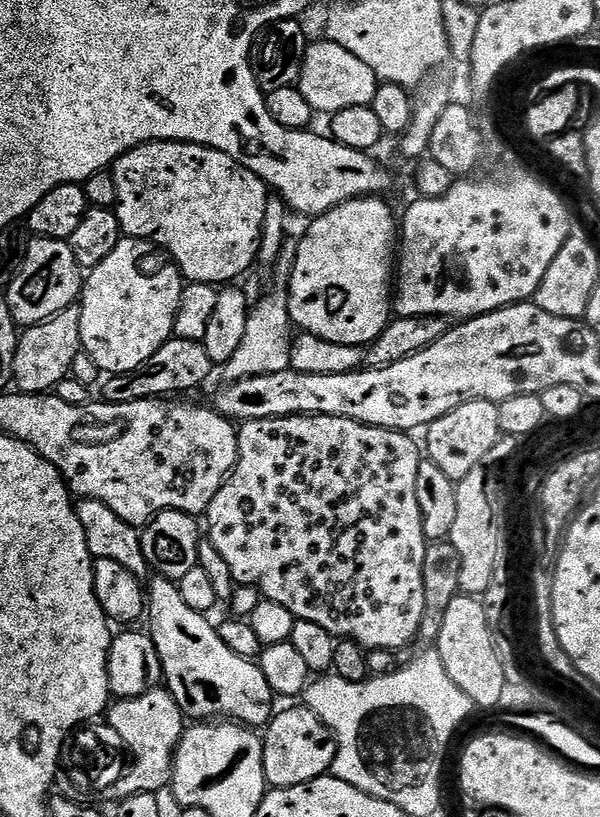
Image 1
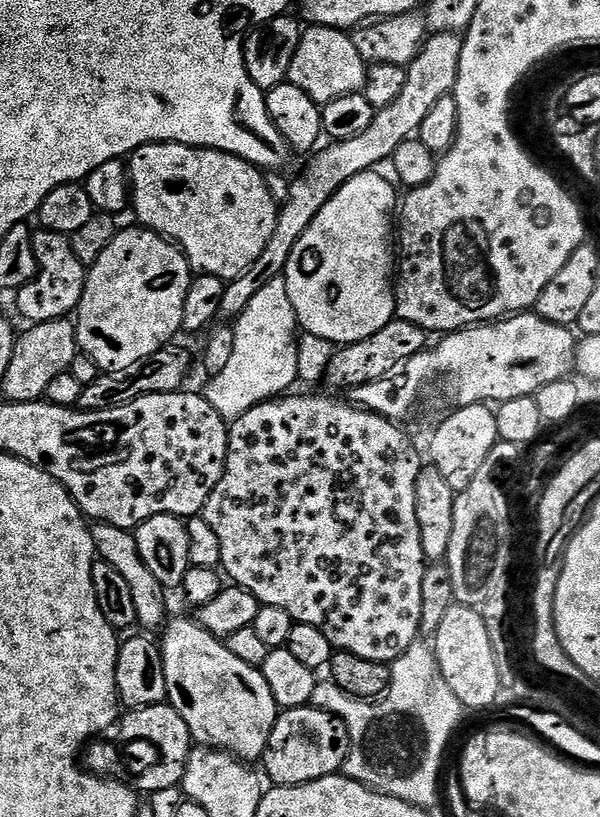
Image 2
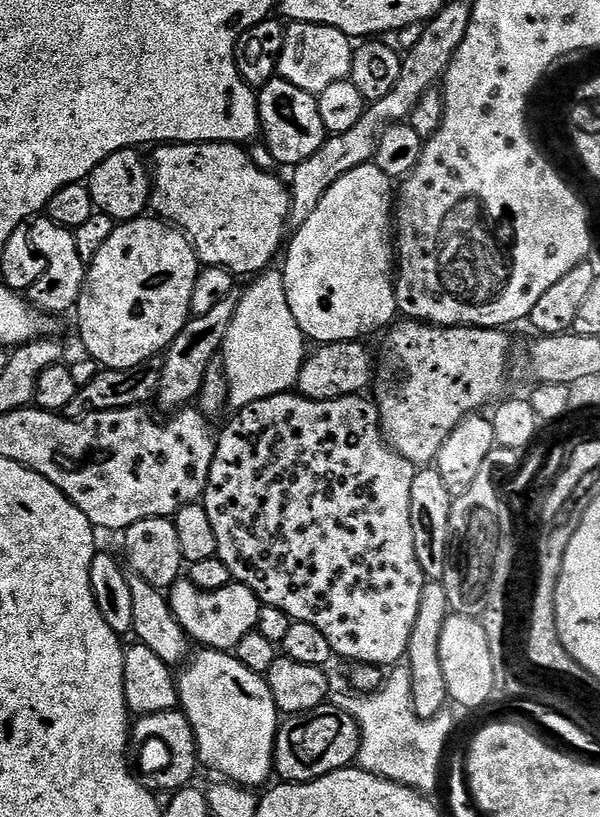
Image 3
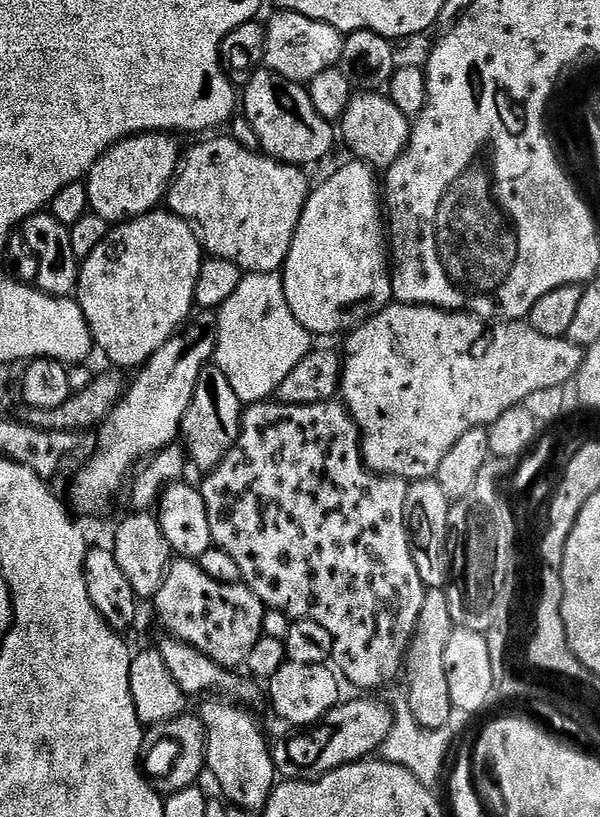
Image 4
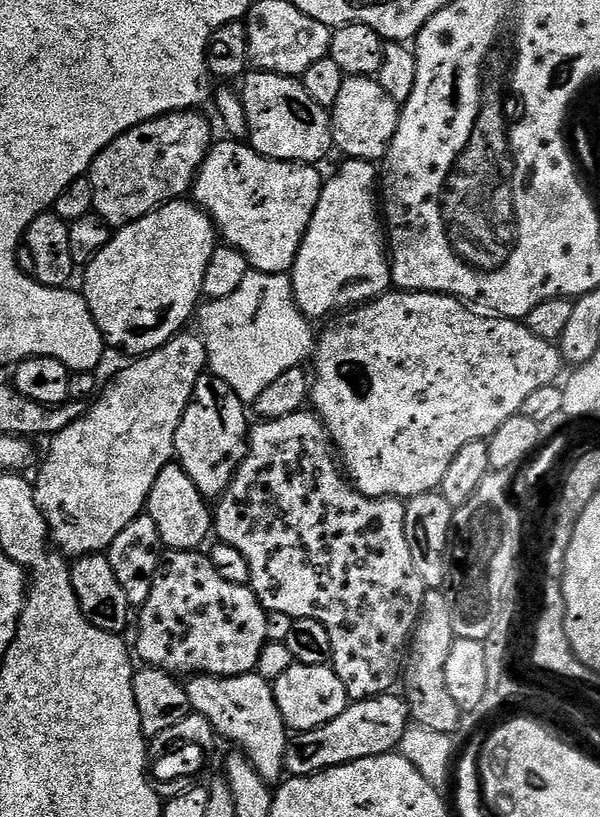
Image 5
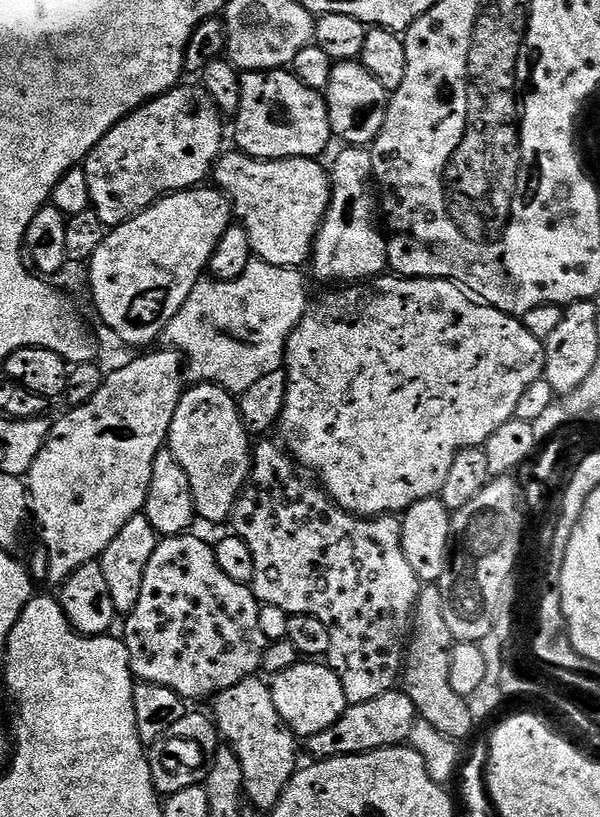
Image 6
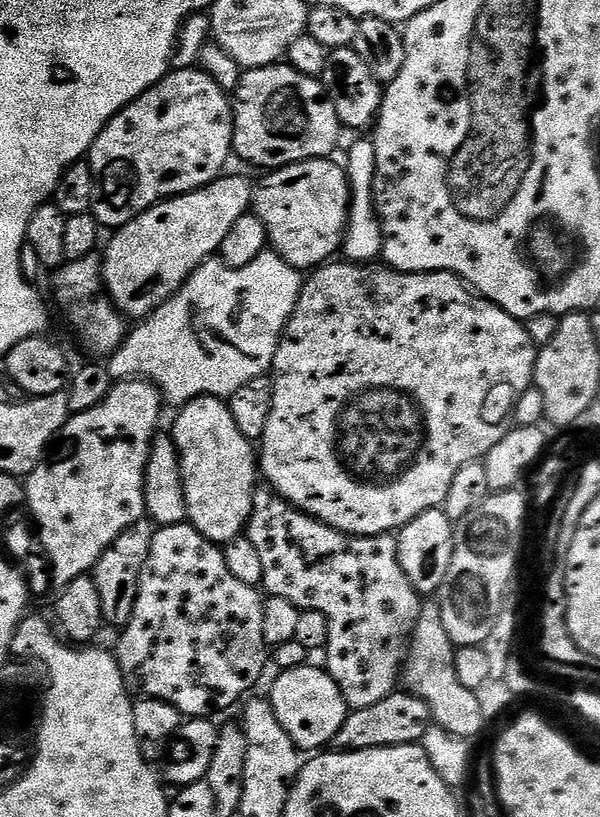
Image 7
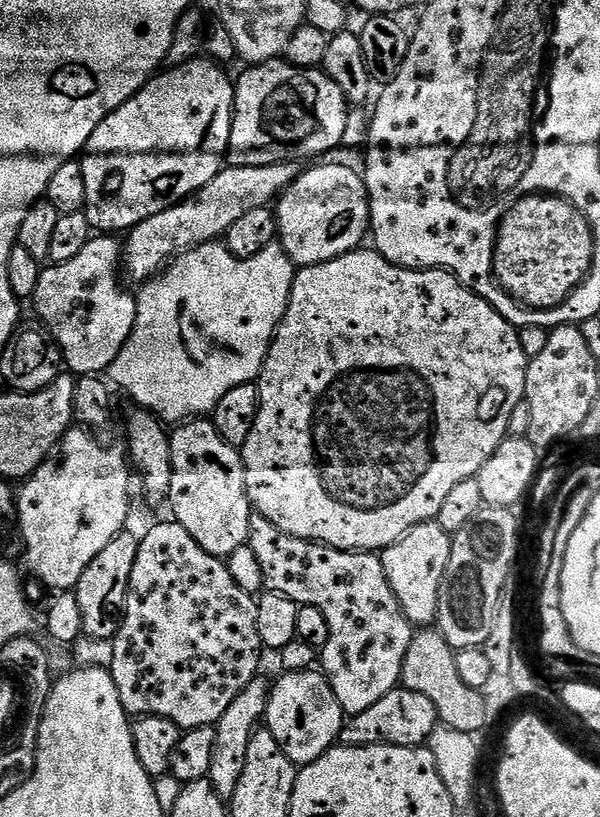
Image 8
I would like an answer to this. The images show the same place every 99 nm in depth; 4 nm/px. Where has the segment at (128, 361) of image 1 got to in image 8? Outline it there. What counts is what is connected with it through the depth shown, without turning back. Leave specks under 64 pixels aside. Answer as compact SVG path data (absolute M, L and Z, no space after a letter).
M280 160L266 166L224 166L206 186L202 186L192 196L187 196L174 206L146 218L138 227L127 233L122 244L122 264L134 279L147 282L168 267L176 257L199 244L219 241L225 232L249 210L267 208L280 199L302 171L300 160Z

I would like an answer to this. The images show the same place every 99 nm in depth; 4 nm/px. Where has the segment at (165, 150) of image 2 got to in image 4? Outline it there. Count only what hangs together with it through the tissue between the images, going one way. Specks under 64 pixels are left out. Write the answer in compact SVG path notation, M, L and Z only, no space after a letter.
M204 138L201 144L196 144L192 149L183 153L179 168L176 169L176 178L168 187L166 197L167 211L172 212L176 216L188 221L196 230L197 236L200 237L201 249L209 257L217 256L226 262L234 262L234 266L240 268L241 273L251 274L254 272L280 272L284 267L286 258L290 254L290 246L294 242L294 234L298 230L298 222L302 218L302 210L308 201L308 193L310 191L310 183L304 177L305 169L295 164L283 164L280 160L273 160L267 154L261 154L259 151L251 152L248 148L243 148L236 140L208 140L212 138Z

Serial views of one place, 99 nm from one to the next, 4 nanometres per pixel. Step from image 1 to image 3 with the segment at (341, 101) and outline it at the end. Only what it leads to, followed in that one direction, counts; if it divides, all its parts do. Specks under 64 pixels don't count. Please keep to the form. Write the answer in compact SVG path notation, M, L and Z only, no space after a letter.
M292 22L284 29L282 54L276 63L276 70L279 79L298 86L298 90L319 94L326 90L326 86L334 86L334 82L351 77L353 51L353 41L342 30L325 24Z

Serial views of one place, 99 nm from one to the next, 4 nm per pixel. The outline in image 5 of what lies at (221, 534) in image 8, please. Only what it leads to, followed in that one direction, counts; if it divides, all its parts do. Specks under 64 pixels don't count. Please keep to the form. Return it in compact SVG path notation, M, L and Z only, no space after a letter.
M205 374L198 378L194 386L194 394L182 414L182 422L176 431L176 454L175 459L190 474L190 478L198 486L198 490L205 498L219 497L220 493L227 488L232 481L232 475L236 472L236 467L244 460L244 455L248 452L248 433L250 431L250 419L244 413L245 401L238 398L236 391L222 378Z

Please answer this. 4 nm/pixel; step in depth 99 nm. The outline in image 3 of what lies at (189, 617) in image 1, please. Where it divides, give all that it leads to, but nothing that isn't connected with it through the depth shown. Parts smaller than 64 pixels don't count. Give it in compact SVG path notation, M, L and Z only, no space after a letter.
M205 648L199 649L198 651L200 652L197 655L195 653L183 667L182 671L184 672L182 674L179 673L177 679L177 699L181 711L187 717L196 735L196 755L199 763L203 765L203 767L205 764L210 771L217 772L217 774L220 775L217 777L223 778L227 783L238 784L240 787L249 790L263 789L265 785L269 783L267 780L270 778L273 779L274 776L274 769L276 766L276 733L279 731L280 725L280 711L277 704L274 702L273 692L269 688L268 681L261 673L254 672L250 670L249 667L244 666L242 662L238 662L233 653L214 651Z

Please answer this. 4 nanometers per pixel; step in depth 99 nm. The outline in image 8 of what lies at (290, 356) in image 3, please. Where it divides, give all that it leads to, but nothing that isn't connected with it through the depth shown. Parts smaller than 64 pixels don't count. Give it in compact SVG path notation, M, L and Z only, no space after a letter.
M223 242L199 244L197 248L189 248L181 256L176 257L167 268L163 269L159 276L152 277L151 280L141 287L144 289L138 292L136 296L134 330L130 334L126 346L122 346L118 358L114 358L114 362L108 368L106 373L107 379L115 387L117 384L126 395L133 396L136 399L133 401L139 407L147 408L148 411L159 416L165 425L179 426L189 420L207 417L216 409L218 402L222 402L222 397L225 394L230 394L230 390L234 390L234 386L251 384L259 377L262 366L268 357L268 348L272 345L272 339L276 336L276 327L280 325L288 309L290 294L292 293L292 283L297 271L297 265L292 263L292 260L286 254L286 250L279 242L268 244L266 250L254 254L254 258L246 258L245 260L240 260L234 254L230 254L227 244Z

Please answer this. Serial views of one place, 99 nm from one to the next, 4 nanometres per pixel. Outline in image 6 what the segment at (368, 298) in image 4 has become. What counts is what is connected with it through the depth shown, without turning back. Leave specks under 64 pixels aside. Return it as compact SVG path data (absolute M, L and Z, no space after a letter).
M344 146L339 150L336 161L330 164L332 201L312 246L310 269L320 280L367 282L388 268L388 242L381 225L376 225L378 196L374 191L372 154L364 146Z

